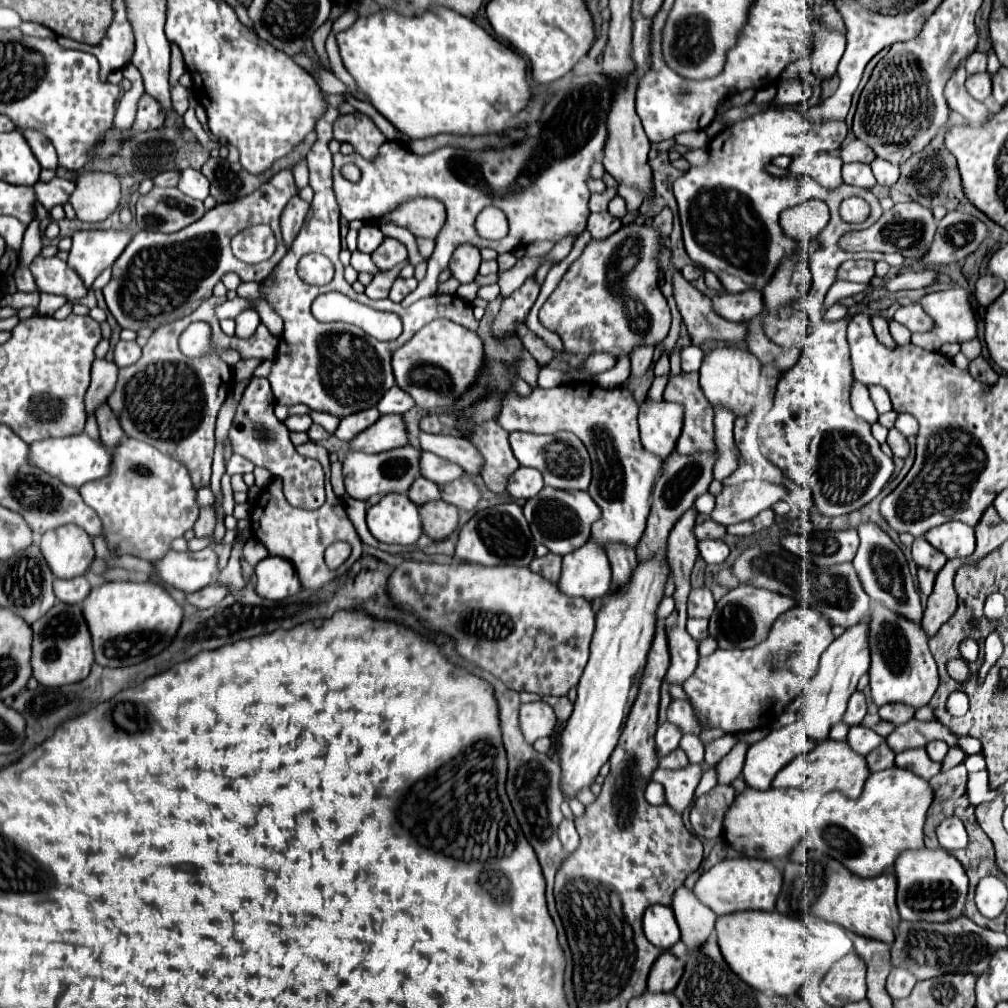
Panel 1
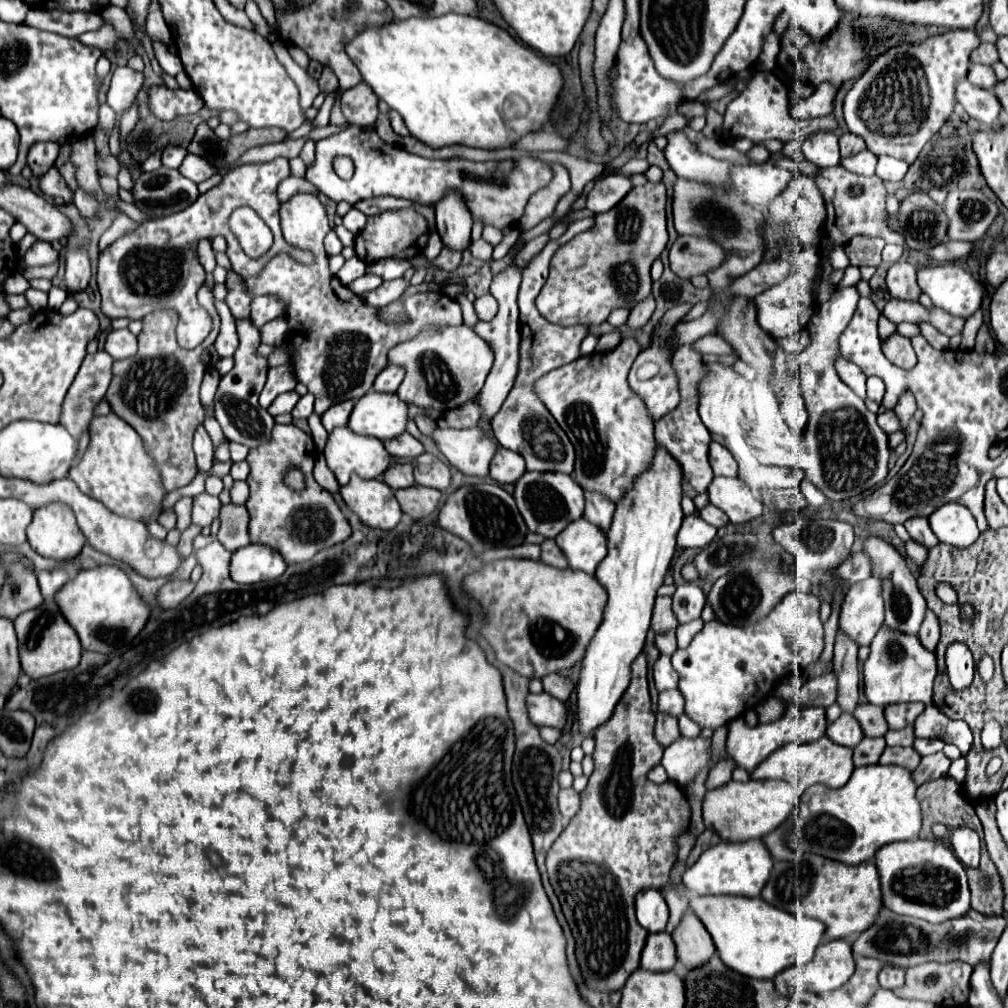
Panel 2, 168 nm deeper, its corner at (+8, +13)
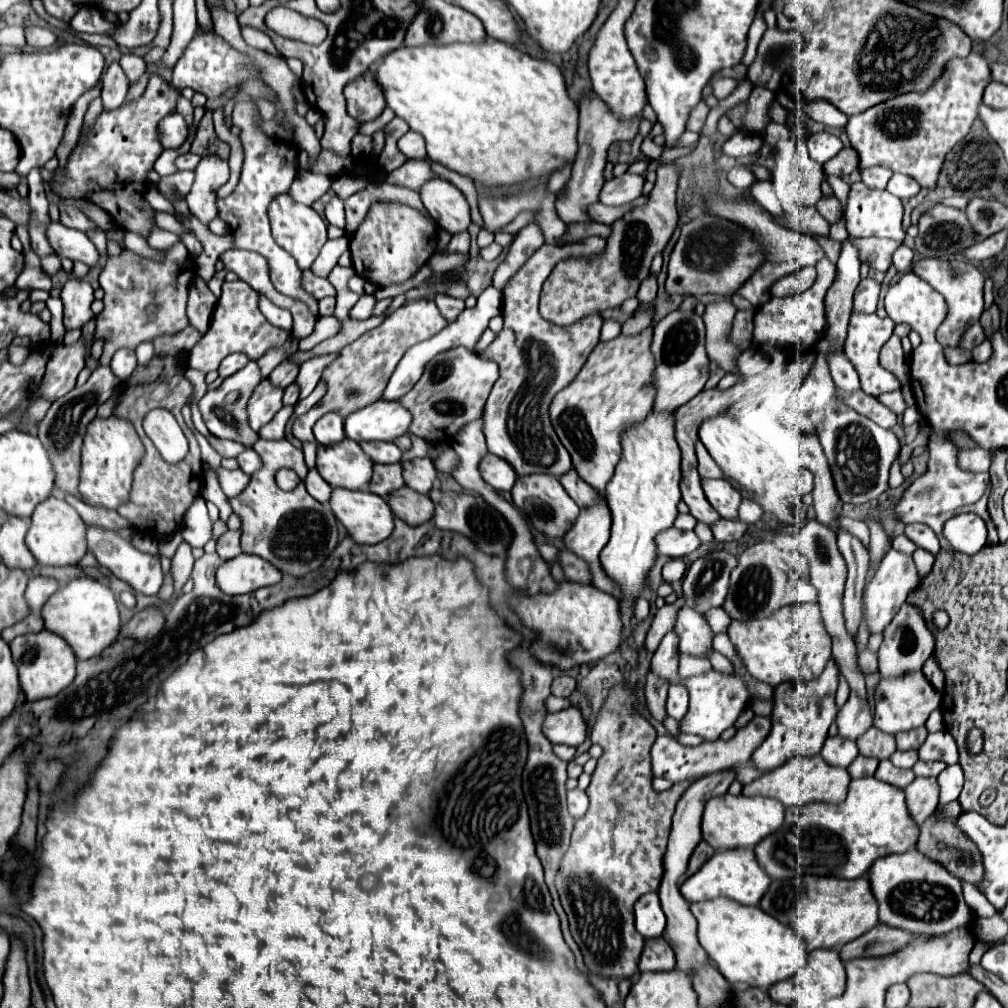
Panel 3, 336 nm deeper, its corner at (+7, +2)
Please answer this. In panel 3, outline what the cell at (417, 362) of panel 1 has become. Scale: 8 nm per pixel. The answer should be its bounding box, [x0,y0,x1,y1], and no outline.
[398,347,498,443]

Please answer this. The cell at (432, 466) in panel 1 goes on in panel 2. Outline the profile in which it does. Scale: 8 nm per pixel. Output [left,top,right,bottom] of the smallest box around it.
[383,432,425,460]

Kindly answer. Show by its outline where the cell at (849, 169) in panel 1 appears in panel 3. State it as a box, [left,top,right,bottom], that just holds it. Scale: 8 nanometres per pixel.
[860,167,892,189]

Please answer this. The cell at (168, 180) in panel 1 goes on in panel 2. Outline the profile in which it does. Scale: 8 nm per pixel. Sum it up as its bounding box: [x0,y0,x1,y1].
[163,146,187,168]

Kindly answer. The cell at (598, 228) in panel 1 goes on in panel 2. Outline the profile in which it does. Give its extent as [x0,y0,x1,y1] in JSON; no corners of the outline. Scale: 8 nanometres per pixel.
[587,174,631,214]

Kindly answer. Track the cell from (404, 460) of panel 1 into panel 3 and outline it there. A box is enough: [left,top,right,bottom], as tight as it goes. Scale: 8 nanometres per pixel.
[316,439,374,489]

